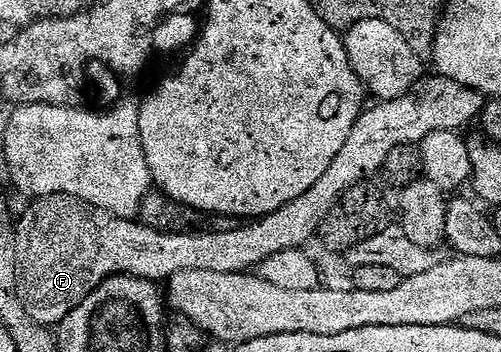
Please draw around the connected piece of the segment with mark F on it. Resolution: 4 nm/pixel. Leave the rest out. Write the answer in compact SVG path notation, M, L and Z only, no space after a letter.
M439 73L433 74L433 79L428 77L421 78L420 82L412 88L411 91L401 97L401 99L385 99L377 102L377 107L369 106L367 110L361 114L360 120L354 125L354 129L350 133L350 137L346 137L346 145L342 145L342 149L338 149L338 157L334 157L334 161L330 161L330 169L326 169L326 173L322 173L322 177L318 177L318 181L314 181L314 185L310 185L310 189L306 189L306 193L302 193L302 197L294 197L294 201L290 201L290 205L282 205L282 209L278 209L269 215L262 215L258 219L245 222L243 225L236 225L240 227L232 227L229 231L215 231L209 229L206 231L187 231L181 235L167 235L166 233L158 233L154 229L144 227L136 219L123 219L114 213L110 213L104 207L98 206L97 203L86 201L77 195L67 195L66 193L58 193L57 195L42 195L31 200L32 203L24 211L24 216L19 216L16 223L16 266L18 268L18 287L22 292L22 298L26 309L30 313L30 317L34 317L34 321L43 323L45 325L59 325L63 323L64 318L75 309L84 298L89 295L94 289L98 289L98 285L105 283L110 277L115 275L133 275L139 279L150 279L153 281L167 281L172 278L174 273L182 273L186 269L206 269L210 273L234 273L239 275L247 272L249 269L259 268L262 261L266 261L266 257L274 257L274 253L282 253L283 251L295 251L297 249L307 248L308 242L317 234L321 234L326 217L330 213L330 209L334 209L334 205L338 205L341 197L354 185L371 180L372 175L383 168L386 157L390 154L390 149L398 149L398 145L403 143L420 144L426 137L430 137L430 133L435 131L459 131L465 130L464 126L468 122L479 120L480 110L484 108L485 96L481 92L476 91L473 87L462 85L453 79L447 79L444 75Z

